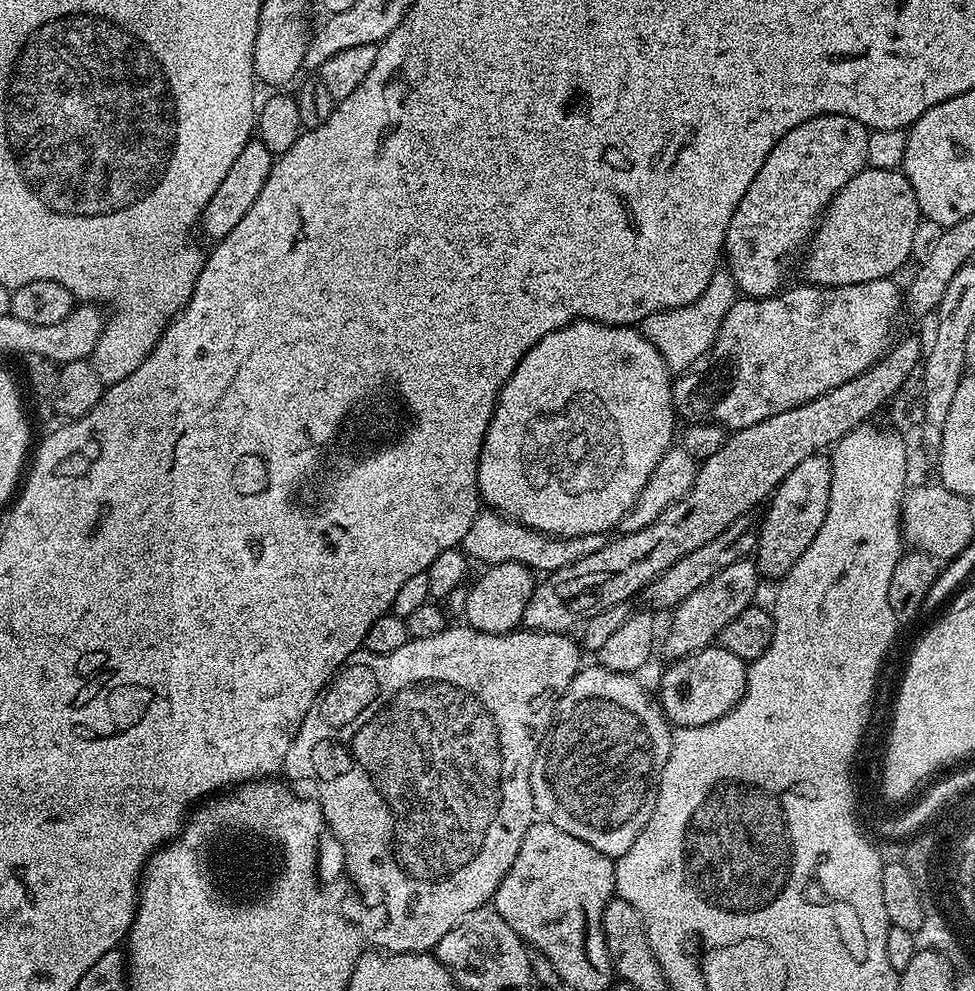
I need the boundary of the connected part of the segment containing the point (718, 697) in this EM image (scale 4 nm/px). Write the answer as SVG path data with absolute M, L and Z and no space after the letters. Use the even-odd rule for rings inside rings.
M709 646L702 648L698 652L693 652L690 656L681 656L671 661L672 665L664 672L664 677L660 680L660 696L658 692L658 703L664 710L665 716L676 728L689 728L690 726L706 726L710 722L714 722L718 718L722 718L730 710L734 710L734 706L744 697L744 691L748 688L748 664L742 658L738 658L738 654L730 654L730 650L719 646Z

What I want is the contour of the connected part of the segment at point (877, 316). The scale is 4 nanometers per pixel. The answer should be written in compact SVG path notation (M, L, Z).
M895 279L875 280L874 282L862 282L861 284L851 284L850 286L838 286L837 288L825 288L823 286L807 286L808 288L792 288L781 290L775 296L762 296L759 298L738 298L734 306L730 306L729 313L722 320L722 326L718 330L712 349L708 351L694 366L694 370L689 370L677 375L672 381L672 405L676 407L677 417L681 421L693 424L720 424L725 430L735 430L754 426L766 418L774 418L774 414L782 414L782 410L790 410L794 406L802 406L838 386L842 382L850 382L858 374L862 374L867 368L877 364L883 356L887 356L893 347L892 331L896 328L896 319L902 316L902 288L896 285Z

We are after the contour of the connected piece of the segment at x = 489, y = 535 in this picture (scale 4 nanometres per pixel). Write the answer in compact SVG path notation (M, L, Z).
M482 510L474 518L474 526L470 526L466 534L462 551L473 561L481 560L481 565L484 566L502 562L518 562L527 565L537 573L547 574L557 572L562 566L570 566L578 558L584 558L586 554L594 554L594 550L602 550L602 546L606 546L608 541L609 537L604 534L599 536L548 536L545 532L535 532L523 522L517 522L499 511Z

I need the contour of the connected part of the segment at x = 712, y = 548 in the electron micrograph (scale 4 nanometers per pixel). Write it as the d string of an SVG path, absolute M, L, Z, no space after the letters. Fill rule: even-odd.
M752 514L740 516L733 524L726 526L726 530L722 530L722 534L718 534L718 538L710 538L710 542L706 542L706 546L698 546L698 550L678 558L678 562L671 564L667 570L660 573L657 579L651 580L645 586L642 599L649 604L645 605L652 610L657 610L656 608L675 609L676 605L681 604L686 598L690 598L690 594L694 594L694 590L698 590L698 586L706 586L706 582L710 582L710 578L714 578L714 574L726 570L726 566L730 566L734 562L749 559L756 550L758 520L757 517L754 517L755 515Z

